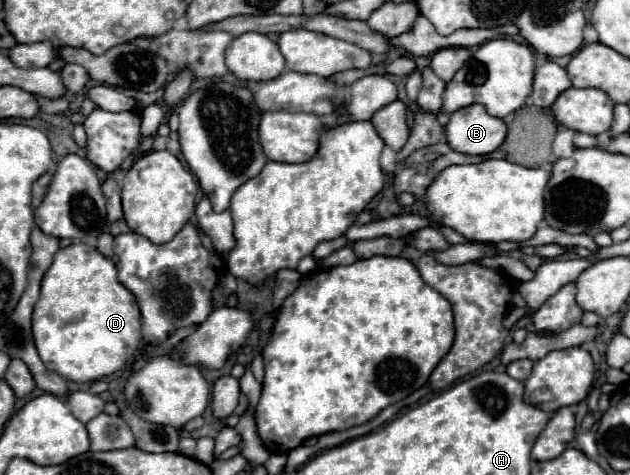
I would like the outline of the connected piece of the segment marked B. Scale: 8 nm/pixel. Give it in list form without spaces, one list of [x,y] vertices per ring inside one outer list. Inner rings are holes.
[[[471,104],[451,114],[445,134],[447,144],[455,152],[485,156],[501,146],[507,134],[507,126],[501,118],[489,116],[481,104]]]

